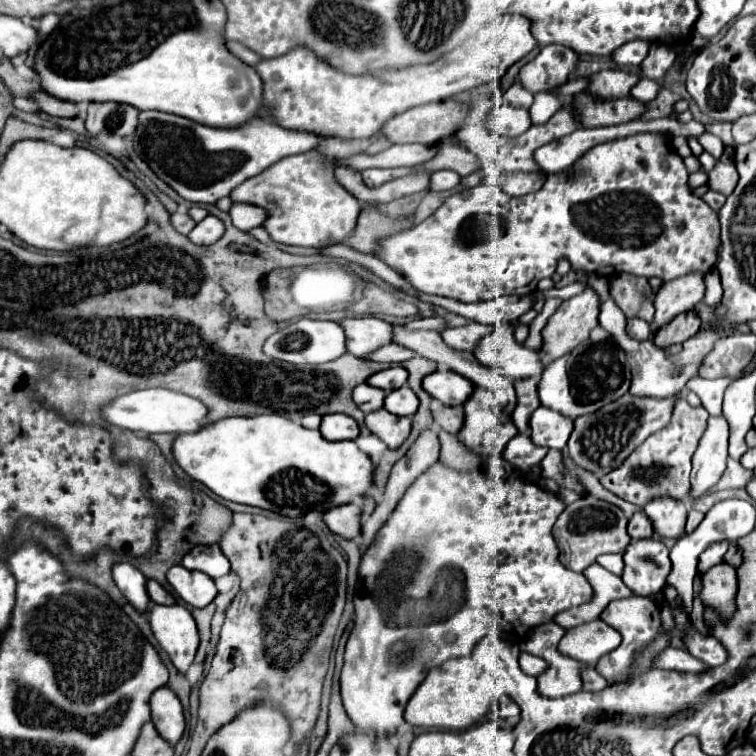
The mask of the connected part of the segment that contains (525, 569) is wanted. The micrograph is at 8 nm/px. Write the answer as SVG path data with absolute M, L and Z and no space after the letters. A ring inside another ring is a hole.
M434 463L434 467L430 467L426 473L422 473L412 483L410 491L406 491L404 499L398 503L398 507L394 509L394 513L390 515L390 519L376 533L374 543L370 545L370 549L366 551L366 555L360 561L360 571L358 571L358 575L360 575L358 585L360 587L356 587L356 597L354 597L357 617L356 621L354 621L354 627L352 627L352 633L348 637L348 643L346 643L344 667L342 667L342 677L340 677L342 701L344 701L344 707L346 707L346 713L348 713L348 717L352 719L352 723L360 731L366 731L366 733L372 733L372 735L390 737L390 735L394 735L398 731L400 725L406 723L404 709L413 695L413 691L418 687L418 683L424 680L422 678L424 675L421 673L424 662L426 663L426 669L424 669L426 673L430 665L436 667L436 665L440 665L446 659L470 655L472 649L474 649L474 645L488 633L490 625L494 625L494 623L496 625L502 625L504 623L506 625L506 637L512 643L520 643L532 627L542 625L542 623L548 623L548 621L552 621L552 617L556 613L560 613L564 609L570 609L570 607L576 607L576 605L582 605L582 603L588 603L592 599L592 587L586 581L586 577L582 573L574 573L574 571L566 569L558 561L558 549L556 549L556 543L554 543L554 537L552 537L552 527L554 527L554 521L558 519L558 515L562 511L564 511L564 503L554 493L544 491L544 489L540 489L534 483L518 481L516 477L514 477L514 483L498 483L498 481L488 479L482 471L460 473L460 471L454 471L454 469L450 469L450 467L442 465L442 463ZM412 637L420 637L420 641L422 641L420 661L417 664L412 663L412 665L396 665L396 663L390 663L390 647L394 643L398 643L398 641L412 639Z

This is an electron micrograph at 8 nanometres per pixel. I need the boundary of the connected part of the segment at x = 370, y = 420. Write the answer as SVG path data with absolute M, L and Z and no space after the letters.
M378 409L366 415L366 427L378 435L390 449L398 449L410 435L410 417L398 417L386 409Z

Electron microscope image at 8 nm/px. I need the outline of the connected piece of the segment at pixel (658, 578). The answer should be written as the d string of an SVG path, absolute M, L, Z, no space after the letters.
M658 537L632 541L622 555L622 581L626 583L626 587L642 597L656 595L664 587L670 573L668 553L668 547Z

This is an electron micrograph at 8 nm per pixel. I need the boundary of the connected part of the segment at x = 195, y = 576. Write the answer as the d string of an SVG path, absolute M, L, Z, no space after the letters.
M176 565L166 575L172 589L192 607L206 607L216 597L216 585L210 577L200 571L188 571L182 565Z

